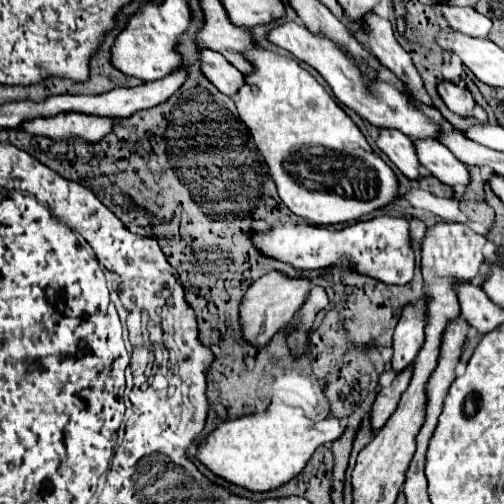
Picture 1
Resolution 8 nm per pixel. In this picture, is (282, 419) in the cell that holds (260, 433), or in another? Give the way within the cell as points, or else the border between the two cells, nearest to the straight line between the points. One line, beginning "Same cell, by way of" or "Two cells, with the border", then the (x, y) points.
Same cell, by way of (269, 423)

